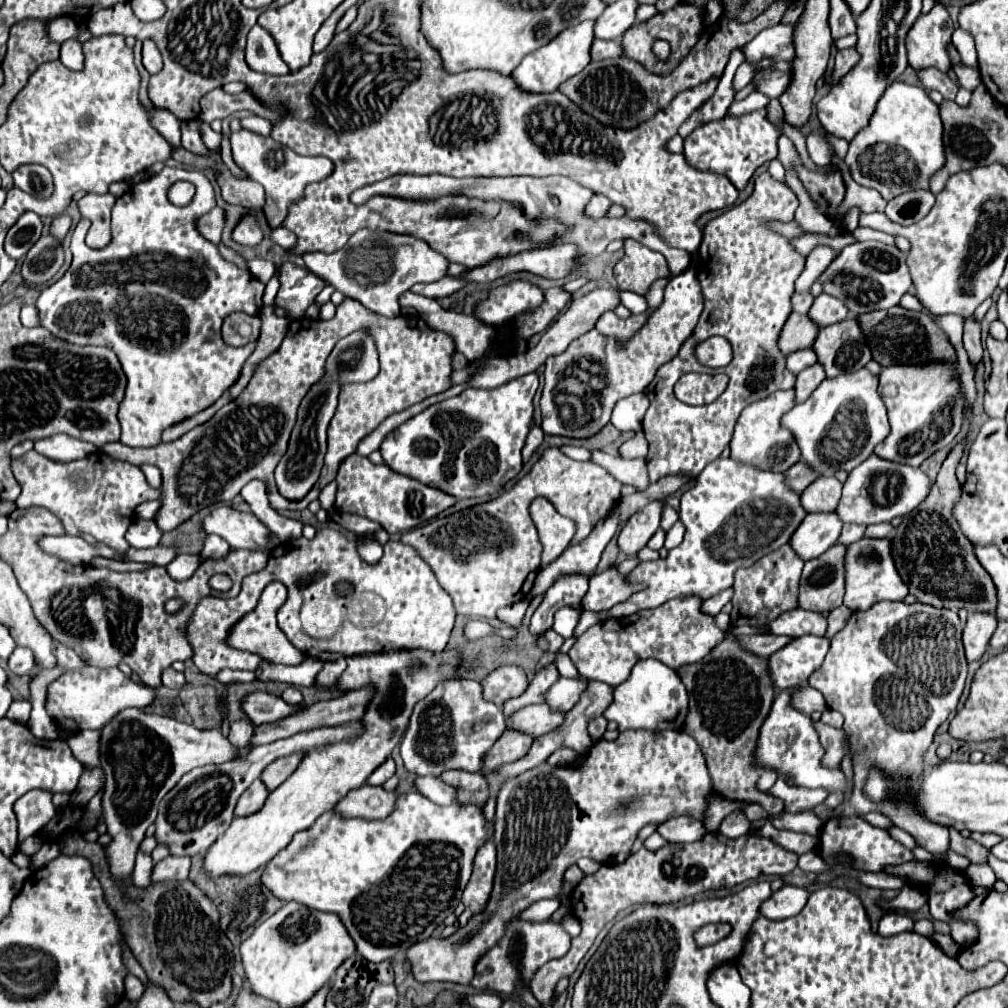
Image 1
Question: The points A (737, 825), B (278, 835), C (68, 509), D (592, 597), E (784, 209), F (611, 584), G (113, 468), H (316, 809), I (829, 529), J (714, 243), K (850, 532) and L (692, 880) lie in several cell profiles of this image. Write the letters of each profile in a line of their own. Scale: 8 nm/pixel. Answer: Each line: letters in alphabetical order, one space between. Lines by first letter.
A
B H
C G
D F
E J
I
K
L

